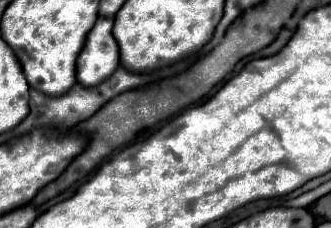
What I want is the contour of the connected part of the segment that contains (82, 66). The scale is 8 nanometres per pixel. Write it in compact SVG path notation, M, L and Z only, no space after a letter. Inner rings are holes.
M99 17L95 27L87 35L87 43L85 43L83 51L79 53L79 59L77 59L77 81L81 85L85 85L85 87L99 85L109 75L113 75L113 71L119 67L119 45L115 43L115 37L111 35L111 27L113 27L113 17Z

